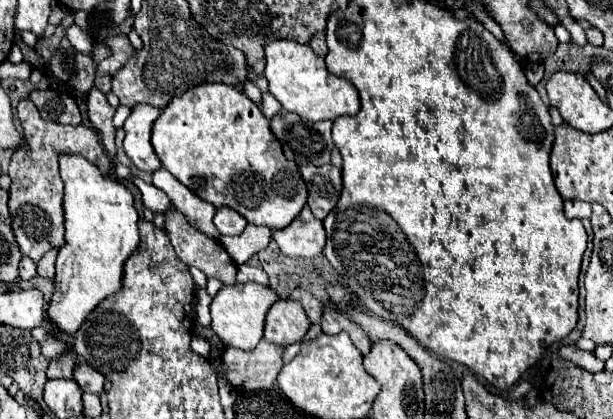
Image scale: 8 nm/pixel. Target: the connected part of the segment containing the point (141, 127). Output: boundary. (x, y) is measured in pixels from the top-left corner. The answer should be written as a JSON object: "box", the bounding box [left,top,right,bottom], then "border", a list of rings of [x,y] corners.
{"box":[124,106,162,172],"border":[[[134,106],[132,114],[124,122],[126,138],[124,138],[124,150],[128,158],[146,172],[156,172],[162,168],[160,160],[156,158],[156,152],[150,144],[150,130],[154,120],[158,118],[160,108],[152,106]]]}

